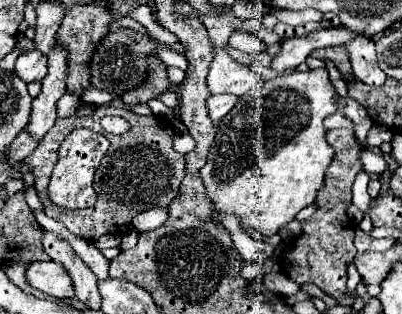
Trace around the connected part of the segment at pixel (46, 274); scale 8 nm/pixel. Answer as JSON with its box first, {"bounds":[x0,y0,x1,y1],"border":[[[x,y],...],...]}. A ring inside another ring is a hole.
{"bounds":[26,262,72,298],"border":[[[30,262],[26,268],[26,280],[32,288],[46,292],[56,298],[72,298],[72,282],[70,276],[58,262]]]}

